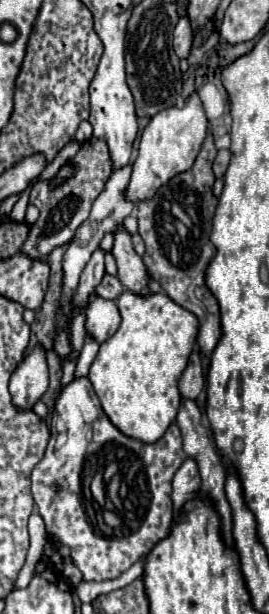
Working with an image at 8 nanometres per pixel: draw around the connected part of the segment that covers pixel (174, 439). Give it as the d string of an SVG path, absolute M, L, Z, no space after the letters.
M85 377L75 379L59 393L55 413L65 421L69 439L55 453L45 455L31 473L31 491L37 511L45 521L51 541L69 547L71 559L83 573L85 581L115 579L131 565L135 565L141 557L145 557L157 541L169 535L173 521L171 481L187 457L181 447L181 431L177 423L171 423L165 435L151 445L125 437L107 421L93 393L93 387Z

